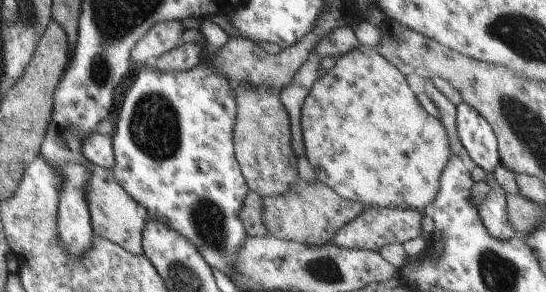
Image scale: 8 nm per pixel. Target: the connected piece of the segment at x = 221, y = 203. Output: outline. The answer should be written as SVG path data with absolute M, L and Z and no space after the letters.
M207 23L206 29L209 41L206 51L211 54L210 65L206 65L205 61L200 60L198 68L184 72L162 73L158 69L148 69L145 67L138 72L138 76L136 76L134 83L130 86L130 90L128 90L128 93L122 102L122 106L120 106L120 112L118 112L115 133L111 138L113 151L116 153L116 163L111 171L114 173L114 176L116 176L116 180L124 186L129 195L145 209L146 223L148 221L165 222L171 229L177 230L182 236L189 238L189 240L200 249L206 262L213 265L216 270L220 270L222 274L229 276L229 271L233 269L237 263L242 245L249 237L248 230L245 228L244 221L241 219L241 212L244 211L245 198L248 196L250 190L248 182L243 177L240 165L236 160L233 147L233 128L236 122L237 113L235 88L232 88L232 78L230 78L228 74L222 73L221 70L217 68L220 52L222 52L222 47L227 44L229 36L220 26L218 26L218 24Z

